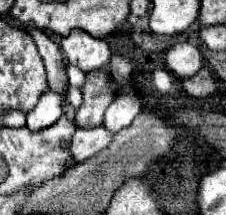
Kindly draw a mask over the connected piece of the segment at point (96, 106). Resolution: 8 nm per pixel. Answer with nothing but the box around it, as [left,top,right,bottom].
[76,70,116,128]

